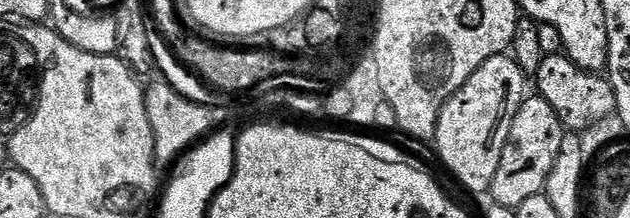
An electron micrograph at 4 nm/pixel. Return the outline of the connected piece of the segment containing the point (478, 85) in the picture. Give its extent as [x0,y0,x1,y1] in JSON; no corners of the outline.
[433,54,528,193]

